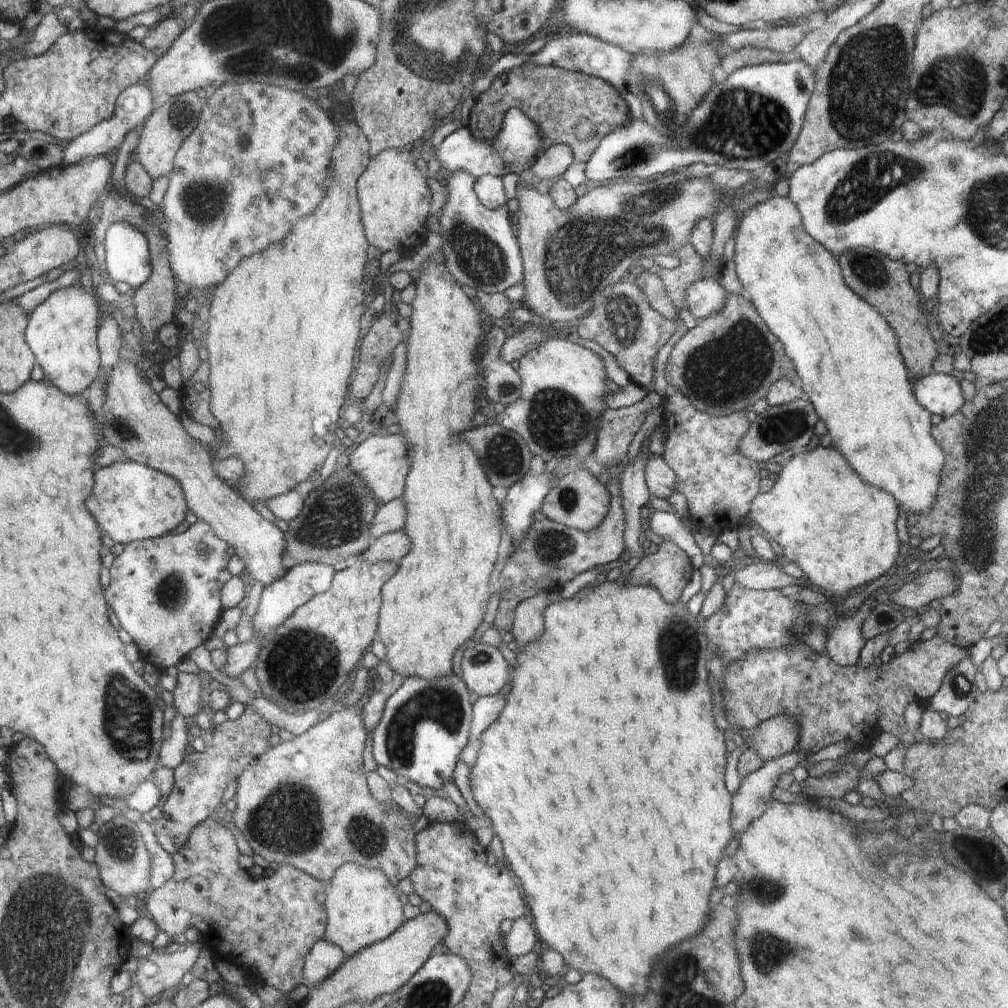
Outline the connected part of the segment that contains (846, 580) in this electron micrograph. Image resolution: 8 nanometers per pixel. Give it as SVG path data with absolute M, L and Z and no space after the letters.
M828 448L802 451L784 462L782 470L775 477L769 492L758 493L754 497L749 518L778 542L783 550L784 562L795 562L804 570L806 578L825 591L838 596L845 596L848 591L860 591L870 582L886 575L898 555L904 552L896 534L899 504L886 490L878 490L862 482L840 452Z

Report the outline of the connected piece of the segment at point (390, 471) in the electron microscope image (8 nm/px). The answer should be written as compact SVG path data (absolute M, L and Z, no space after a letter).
M368 435L361 443L356 443L345 455L347 467L358 477L372 492L378 504L402 499L406 492L406 475L411 469L407 457L407 444L404 435Z

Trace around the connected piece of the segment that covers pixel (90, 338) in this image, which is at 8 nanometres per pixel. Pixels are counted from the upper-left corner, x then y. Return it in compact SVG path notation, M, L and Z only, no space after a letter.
M80 281L52 292L44 302L37 305L31 314L31 320L27 328L27 343L35 354L37 361L42 366L45 376L48 376L60 390L67 395L80 395L99 376L102 362L98 347L98 318L100 318L100 308L96 298L88 292L88 288L80 286Z

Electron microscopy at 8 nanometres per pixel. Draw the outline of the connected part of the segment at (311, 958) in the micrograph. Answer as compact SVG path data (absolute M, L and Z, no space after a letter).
M326 938L316 941L306 958L306 966L303 970L304 985L309 987L319 985L326 977L338 971L347 957L346 952L336 943L328 942Z

